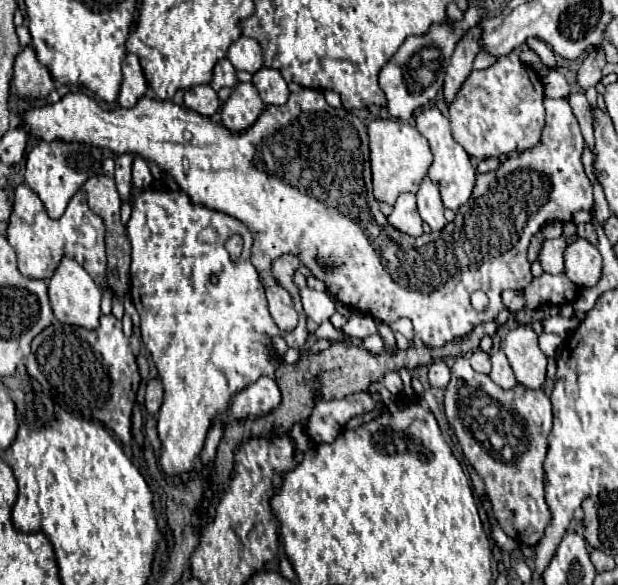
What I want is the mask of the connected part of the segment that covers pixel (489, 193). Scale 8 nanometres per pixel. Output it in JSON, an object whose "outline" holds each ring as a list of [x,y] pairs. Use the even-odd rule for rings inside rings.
{"outline":[[[300,88],[300,92],[290,94],[286,104],[266,106],[258,120],[242,132],[230,132],[226,130],[226,126],[222,126],[220,120],[202,116],[168,100],[162,102],[150,98],[150,94],[142,96],[134,108],[104,110],[88,94],[68,92],[54,104],[22,112],[20,122],[26,132],[34,134],[44,142],[86,142],[90,146],[108,148],[114,156],[136,154],[140,158],[152,160],[160,166],[162,172],[170,174],[176,180],[176,184],[190,196],[192,202],[202,204],[210,210],[224,212],[246,224],[254,238],[252,264],[262,276],[270,314],[280,330],[294,330],[298,315],[294,312],[288,292],[280,288],[270,276],[270,262],[282,254],[292,254],[298,256],[302,266],[310,268],[312,276],[322,280],[342,304],[358,312],[370,314],[386,324],[392,324],[398,318],[410,318],[416,338],[420,338],[426,346],[438,348],[470,334],[482,322],[496,320],[498,312],[504,310],[504,304],[500,300],[502,290],[522,290],[532,282],[526,250],[530,238],[546,222],[568,222],[572,220],[572,214],[576,210],[592,210],[594,206],[592,184],[586,178],[580,162],[584,138],[568,100],[544,98],[544,108],[546,124],[536,146],[520,152],[520,156],[506,158],[506,162],[502,162],[500,168],[494,172],[476,174],[476,184],[470,200],[456,212],[456,218],[448,224],[448,246],[442,238],[442,232],[422,234],[416,240],[390,226],[372,194],[366,124],[350,110],[332,108],[324,100],[320,90]],[[316,258],[336,262],[336,270],[322,270]],[[474,290],[484,290],[490,300],[484,312],[476,312],[470,304],[470,294]]]}

